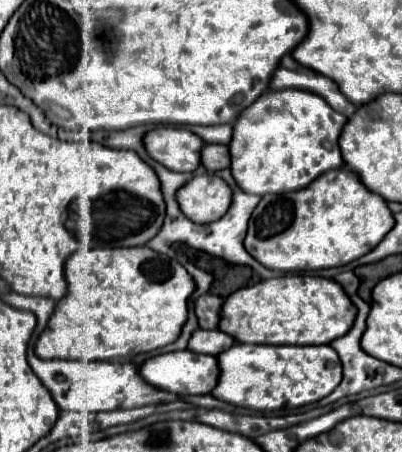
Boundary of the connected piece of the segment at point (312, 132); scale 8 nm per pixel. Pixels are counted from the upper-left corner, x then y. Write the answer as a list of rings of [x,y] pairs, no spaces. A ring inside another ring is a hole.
[[[267,90],[251,106],[247,106],[233,124],[233,138],[229,142],[231,152],[231,174],[237,186],[247,194],[285,194],[291,190],[301,190],[311,184],[319,174],[335,170],[343,164],[337,138],[345,126],[347,118],[335,112],[323,98],[307,90]]]

